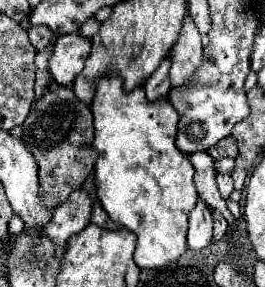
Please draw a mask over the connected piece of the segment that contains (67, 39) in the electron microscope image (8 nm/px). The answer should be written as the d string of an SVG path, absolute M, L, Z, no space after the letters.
M62 34L54 44L54 54L50 58L50 74L62 86L70 86L74 78L82 72L86 56L90 54L92 42L82 34Z

